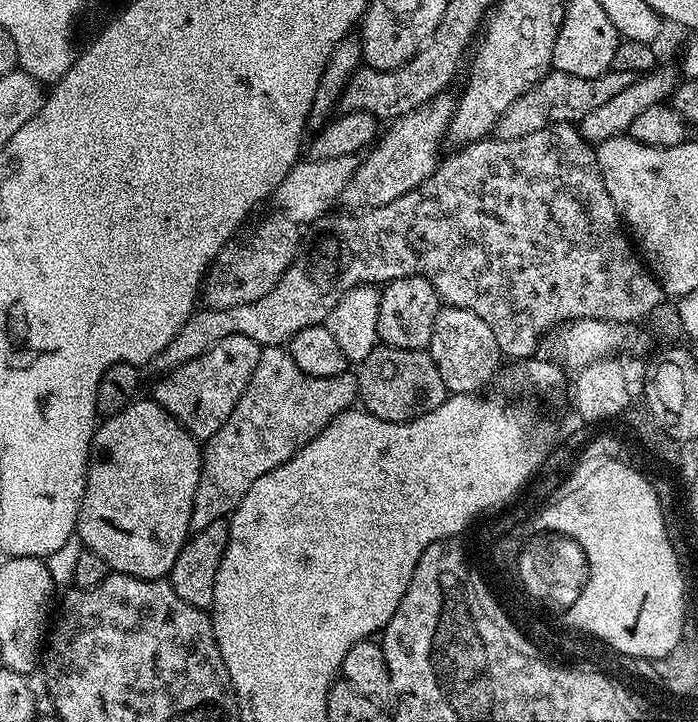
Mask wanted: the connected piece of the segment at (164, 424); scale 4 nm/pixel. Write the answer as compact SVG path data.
M137 398L126 410L107 417L92 434L84 496L76 519L78 539L85 549L108 563L113 573L139 580L167 577L174 558L188 540L192 528L194 494L200 481L201 445L151 398Z

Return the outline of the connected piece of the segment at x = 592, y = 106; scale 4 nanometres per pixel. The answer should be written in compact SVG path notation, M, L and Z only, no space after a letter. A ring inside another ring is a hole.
M555 70L549 71L533 88L527 88L498 118L494 127L497 140L517 140L526 138L526 134L534 134L534 130L551 128L554 124L575 125L592 110L598 109L610 98L636 81L635 72L617 72L609 70L594 78L578 78L574 74L566 74Z

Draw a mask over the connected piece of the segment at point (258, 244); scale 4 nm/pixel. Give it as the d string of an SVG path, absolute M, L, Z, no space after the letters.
M287 214L272 216L260 224L260 229L245 244L229 242L212 259L212 265L204 273L202 300L209 309L237 308L253 304L262 298L282 278L285 270L296 261L302 243L302 232L296 229L297 221Z

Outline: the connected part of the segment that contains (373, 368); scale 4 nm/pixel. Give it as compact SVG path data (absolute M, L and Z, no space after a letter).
M387 345L375 347L367 358L359 363L356 389L363 411L382 418L383 421L396 423L404 423L437 409L448 396L441 374L427 351L405 352L401 348L390 348Z

